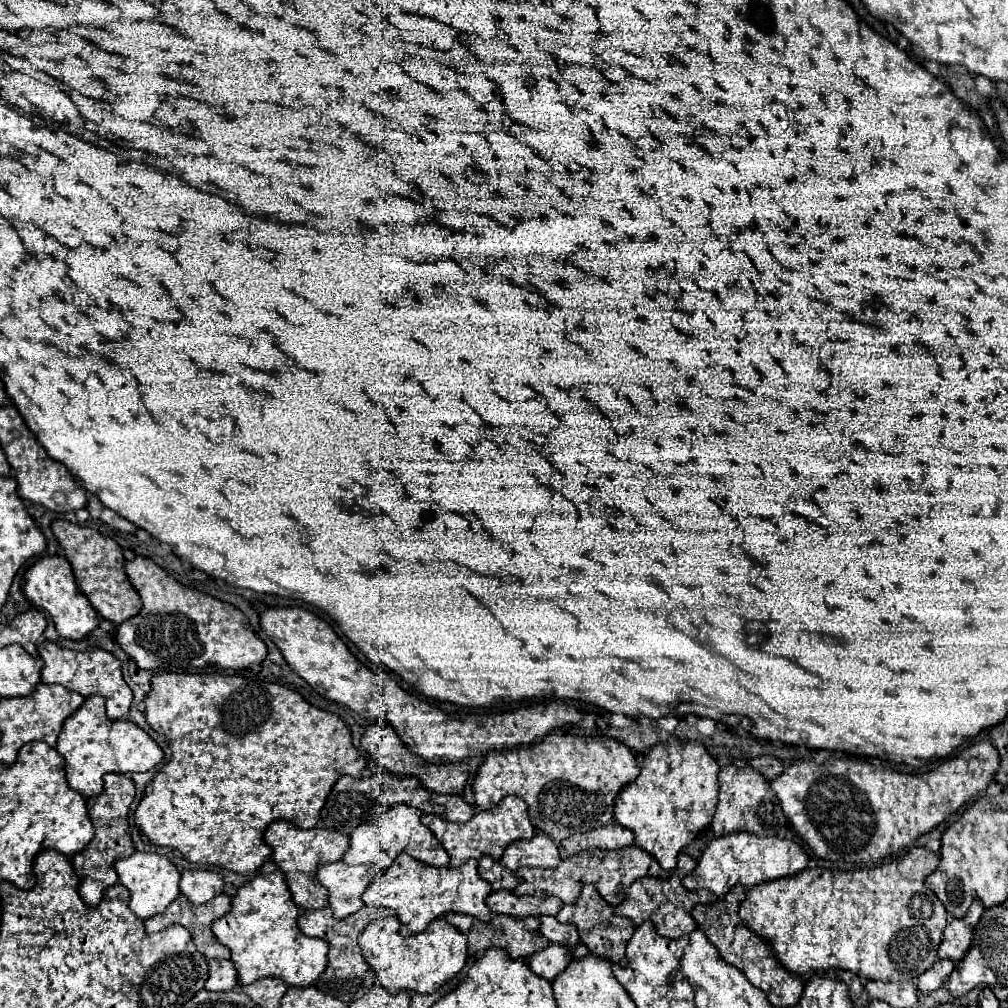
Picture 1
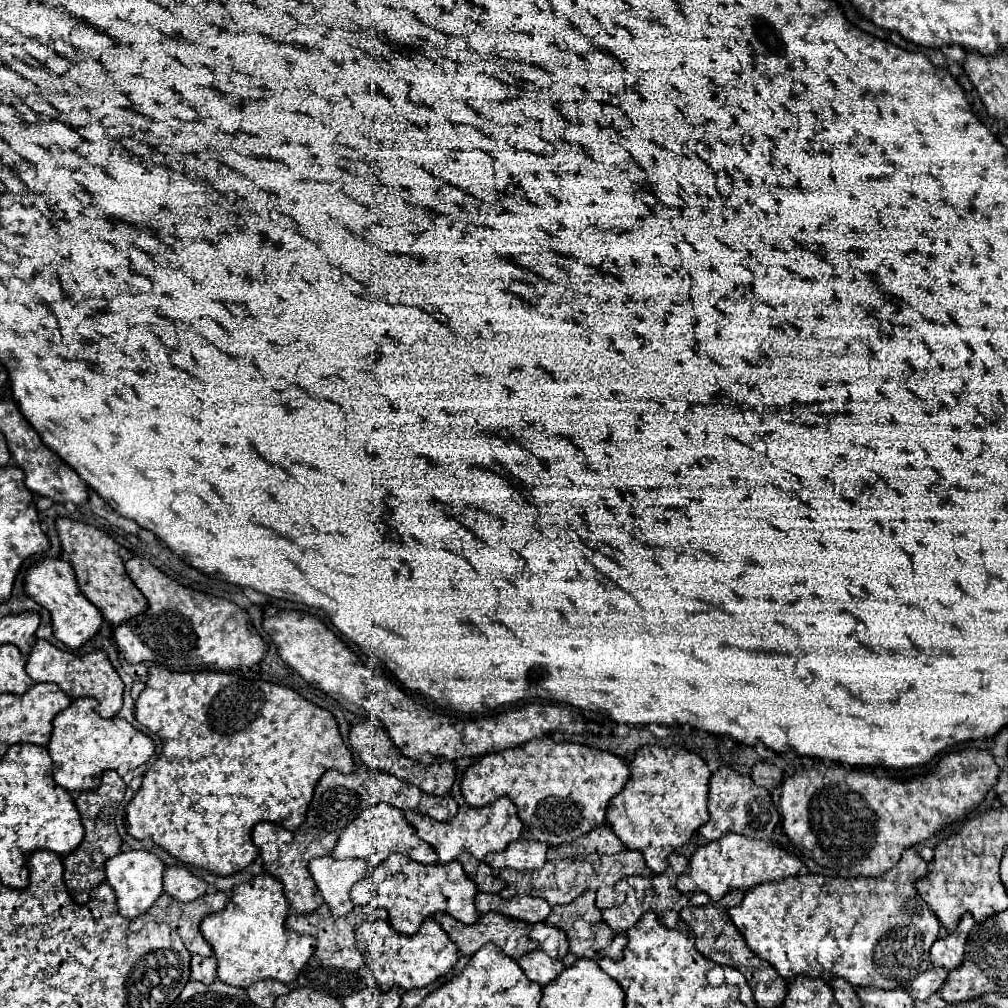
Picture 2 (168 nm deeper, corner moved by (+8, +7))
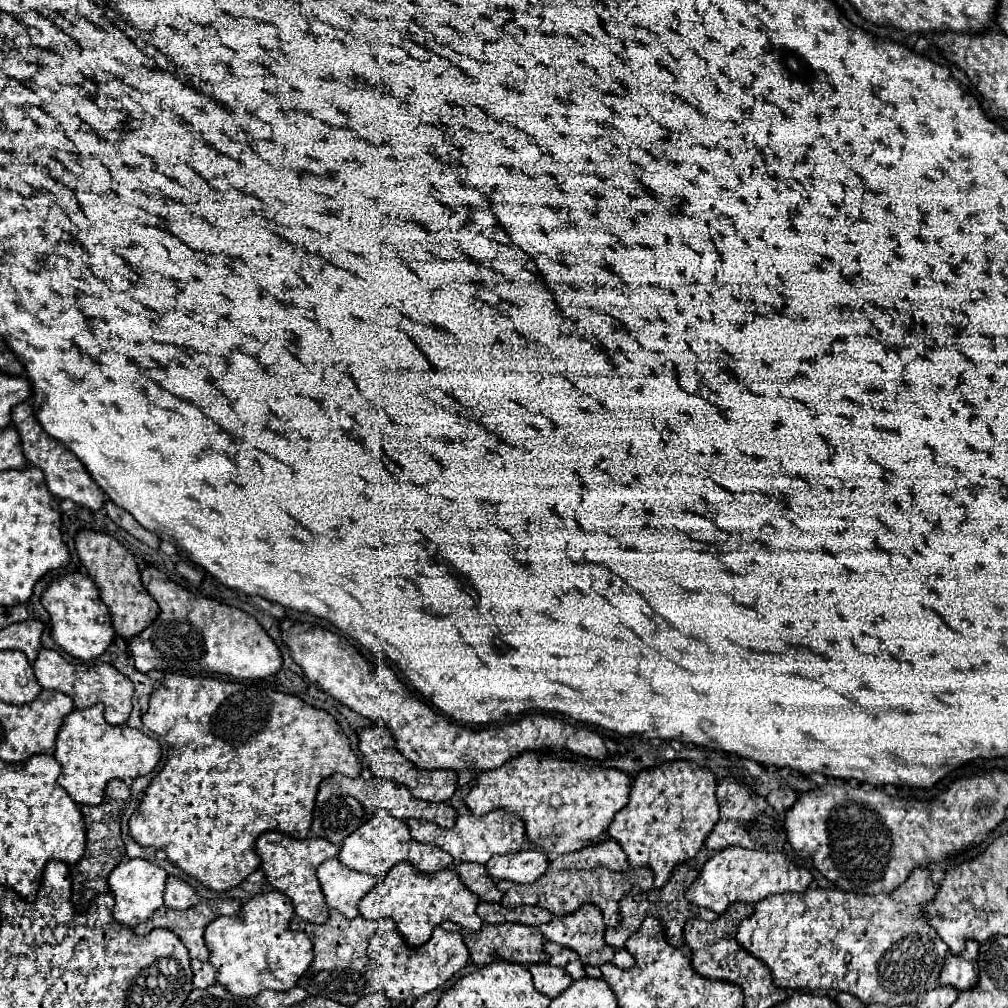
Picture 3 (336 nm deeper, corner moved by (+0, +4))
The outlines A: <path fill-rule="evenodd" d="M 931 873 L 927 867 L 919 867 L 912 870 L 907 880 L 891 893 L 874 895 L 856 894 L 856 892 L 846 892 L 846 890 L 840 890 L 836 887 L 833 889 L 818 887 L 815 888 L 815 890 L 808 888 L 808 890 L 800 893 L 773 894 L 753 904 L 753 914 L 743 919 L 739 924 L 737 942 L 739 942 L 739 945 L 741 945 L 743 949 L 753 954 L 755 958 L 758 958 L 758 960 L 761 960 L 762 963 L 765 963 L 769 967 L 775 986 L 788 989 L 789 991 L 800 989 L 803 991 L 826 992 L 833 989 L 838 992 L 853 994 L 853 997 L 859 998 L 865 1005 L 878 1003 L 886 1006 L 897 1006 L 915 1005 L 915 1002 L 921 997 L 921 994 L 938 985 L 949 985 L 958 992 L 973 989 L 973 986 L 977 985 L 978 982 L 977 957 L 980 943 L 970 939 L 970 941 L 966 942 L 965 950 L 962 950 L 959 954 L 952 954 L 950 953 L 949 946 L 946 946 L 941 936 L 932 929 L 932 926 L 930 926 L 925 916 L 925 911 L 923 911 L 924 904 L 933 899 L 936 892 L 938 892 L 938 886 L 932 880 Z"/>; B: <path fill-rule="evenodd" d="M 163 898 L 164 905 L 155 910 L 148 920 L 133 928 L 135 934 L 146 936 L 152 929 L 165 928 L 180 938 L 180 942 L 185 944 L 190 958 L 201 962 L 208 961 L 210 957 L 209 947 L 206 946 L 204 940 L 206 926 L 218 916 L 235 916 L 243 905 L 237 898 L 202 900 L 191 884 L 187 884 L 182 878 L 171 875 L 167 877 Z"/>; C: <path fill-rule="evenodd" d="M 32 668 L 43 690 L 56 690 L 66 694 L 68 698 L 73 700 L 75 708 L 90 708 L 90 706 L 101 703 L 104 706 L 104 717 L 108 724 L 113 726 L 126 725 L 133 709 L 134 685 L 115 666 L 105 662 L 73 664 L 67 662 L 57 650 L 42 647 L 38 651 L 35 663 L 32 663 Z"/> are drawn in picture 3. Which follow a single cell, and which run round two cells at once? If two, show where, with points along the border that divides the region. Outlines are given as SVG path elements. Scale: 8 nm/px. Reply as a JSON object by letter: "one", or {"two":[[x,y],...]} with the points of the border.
{"A":{"two":[[949,952],[940,969],[938,978],[940,984]]},"B":{"two":[[203,900],[184,909],[175,909],[163,905]]},"C":"one"}

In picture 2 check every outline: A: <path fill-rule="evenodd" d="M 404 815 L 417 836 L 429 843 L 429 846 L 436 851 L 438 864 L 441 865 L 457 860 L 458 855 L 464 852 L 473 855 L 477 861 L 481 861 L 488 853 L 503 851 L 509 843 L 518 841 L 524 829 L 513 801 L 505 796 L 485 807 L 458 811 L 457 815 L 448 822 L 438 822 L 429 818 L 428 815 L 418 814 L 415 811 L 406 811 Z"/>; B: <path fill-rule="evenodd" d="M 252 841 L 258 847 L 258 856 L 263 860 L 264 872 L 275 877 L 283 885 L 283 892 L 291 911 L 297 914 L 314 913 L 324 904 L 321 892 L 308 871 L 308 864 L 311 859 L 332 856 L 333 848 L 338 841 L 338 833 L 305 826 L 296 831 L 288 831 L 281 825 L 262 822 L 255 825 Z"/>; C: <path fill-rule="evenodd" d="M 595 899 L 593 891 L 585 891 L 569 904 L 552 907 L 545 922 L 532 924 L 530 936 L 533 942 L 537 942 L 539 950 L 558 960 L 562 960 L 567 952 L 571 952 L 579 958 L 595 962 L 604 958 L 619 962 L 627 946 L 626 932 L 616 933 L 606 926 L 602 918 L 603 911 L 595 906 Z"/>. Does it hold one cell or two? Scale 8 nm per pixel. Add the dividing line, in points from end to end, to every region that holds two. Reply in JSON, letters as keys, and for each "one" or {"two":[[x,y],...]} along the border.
{"A":"one","B":"one","C":{"two":[[544,923],[561,929],[565,935],[569,951]]}}

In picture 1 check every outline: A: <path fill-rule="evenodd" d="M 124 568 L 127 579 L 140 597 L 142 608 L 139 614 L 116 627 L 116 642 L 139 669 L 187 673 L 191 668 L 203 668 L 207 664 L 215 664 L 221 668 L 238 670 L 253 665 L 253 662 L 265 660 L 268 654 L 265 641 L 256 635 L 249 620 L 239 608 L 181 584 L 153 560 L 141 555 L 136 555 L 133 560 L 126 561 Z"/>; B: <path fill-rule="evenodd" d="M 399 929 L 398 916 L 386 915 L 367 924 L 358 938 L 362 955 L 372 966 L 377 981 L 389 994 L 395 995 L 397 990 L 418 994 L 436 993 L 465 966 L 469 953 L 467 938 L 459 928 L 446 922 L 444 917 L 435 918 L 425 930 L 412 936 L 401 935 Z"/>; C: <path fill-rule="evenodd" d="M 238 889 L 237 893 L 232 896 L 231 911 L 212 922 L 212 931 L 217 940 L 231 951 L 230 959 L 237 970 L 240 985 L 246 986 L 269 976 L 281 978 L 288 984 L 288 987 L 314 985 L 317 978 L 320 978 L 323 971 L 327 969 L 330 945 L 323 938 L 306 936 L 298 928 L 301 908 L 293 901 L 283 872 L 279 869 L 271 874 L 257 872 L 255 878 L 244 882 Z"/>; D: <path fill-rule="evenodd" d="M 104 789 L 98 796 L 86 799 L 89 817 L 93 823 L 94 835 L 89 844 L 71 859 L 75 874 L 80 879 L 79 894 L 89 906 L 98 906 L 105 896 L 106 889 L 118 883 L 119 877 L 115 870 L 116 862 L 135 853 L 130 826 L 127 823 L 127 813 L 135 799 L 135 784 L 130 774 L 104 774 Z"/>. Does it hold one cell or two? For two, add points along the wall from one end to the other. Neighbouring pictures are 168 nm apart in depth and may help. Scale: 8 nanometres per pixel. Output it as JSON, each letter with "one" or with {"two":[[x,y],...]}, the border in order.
{"A":"one","B":"one","C":"one","D":"one"}

